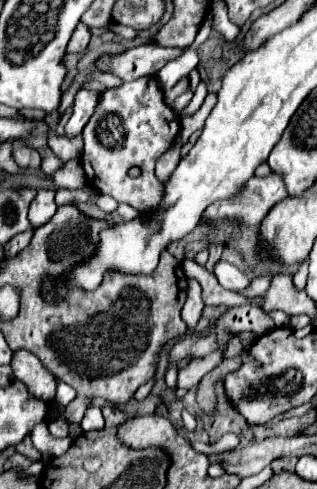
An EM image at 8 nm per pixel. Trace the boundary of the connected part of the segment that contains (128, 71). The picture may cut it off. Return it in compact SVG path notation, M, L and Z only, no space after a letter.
M158 44L136 46L120 56L102 56L98 60L98 68L104 72L112 72L124 82L138 80L142 76L152 76L160 68L164 68L170 60L182 54L180 48L164 48Z

